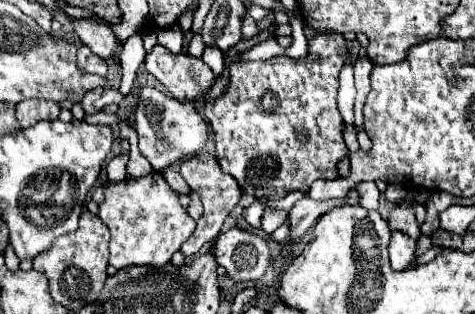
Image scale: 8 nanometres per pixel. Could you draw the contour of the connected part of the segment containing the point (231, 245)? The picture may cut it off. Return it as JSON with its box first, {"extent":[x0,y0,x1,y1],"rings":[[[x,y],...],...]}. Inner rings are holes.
{"extent":[215,227,273,283],"rings":[[[239,227],[217,235],[215,255],[217,263],[237,283],[261,279],[273,263],[267,241],[259,233]]]}

